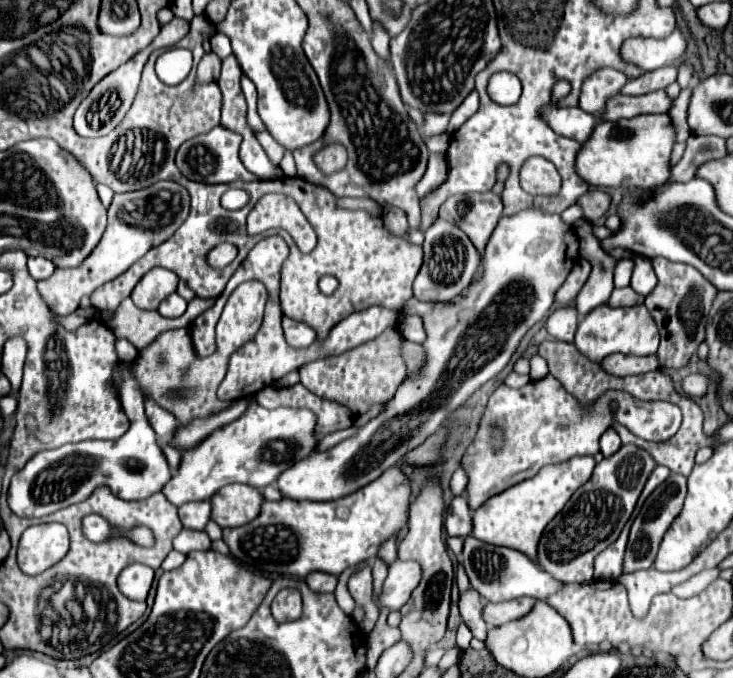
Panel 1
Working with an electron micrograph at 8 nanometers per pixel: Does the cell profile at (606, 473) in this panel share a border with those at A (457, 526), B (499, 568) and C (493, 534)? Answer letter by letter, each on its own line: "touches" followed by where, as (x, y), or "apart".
A: apart
B: touches (547, 572)
C: touches (560, 510)

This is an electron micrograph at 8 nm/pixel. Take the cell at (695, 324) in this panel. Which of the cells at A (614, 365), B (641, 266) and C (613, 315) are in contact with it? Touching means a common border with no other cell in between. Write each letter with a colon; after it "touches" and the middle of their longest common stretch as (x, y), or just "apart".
A: touches (657, 361)
B: touches (656, 276)
C: touches (656, 327)

